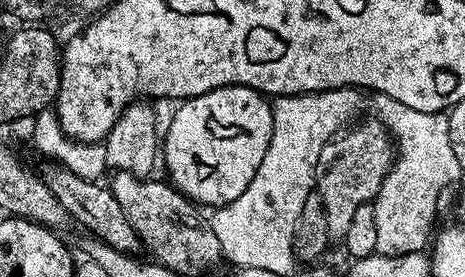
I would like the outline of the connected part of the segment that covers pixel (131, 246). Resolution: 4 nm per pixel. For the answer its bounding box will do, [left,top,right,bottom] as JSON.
[44,166,143,256]

